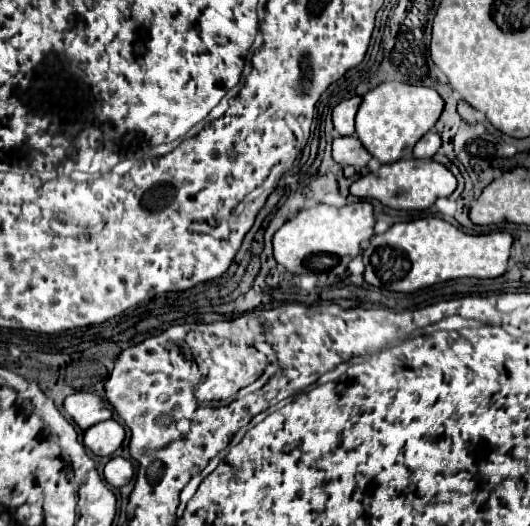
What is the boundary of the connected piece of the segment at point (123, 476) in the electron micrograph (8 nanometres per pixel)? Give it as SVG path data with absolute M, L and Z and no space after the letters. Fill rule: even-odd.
M115 456L105 464L103 476L111 486L119 488L119 486L125 486L133 478L133 466L131 466L129 460L125 460L121 456Z

